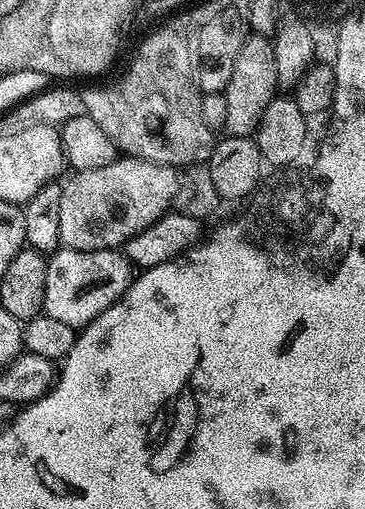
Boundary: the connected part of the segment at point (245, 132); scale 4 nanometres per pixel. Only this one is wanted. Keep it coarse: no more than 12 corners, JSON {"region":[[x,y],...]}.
{"region":[[250,33],[231,80],[224,133],[256,135],[279,94],[272,41]]}

